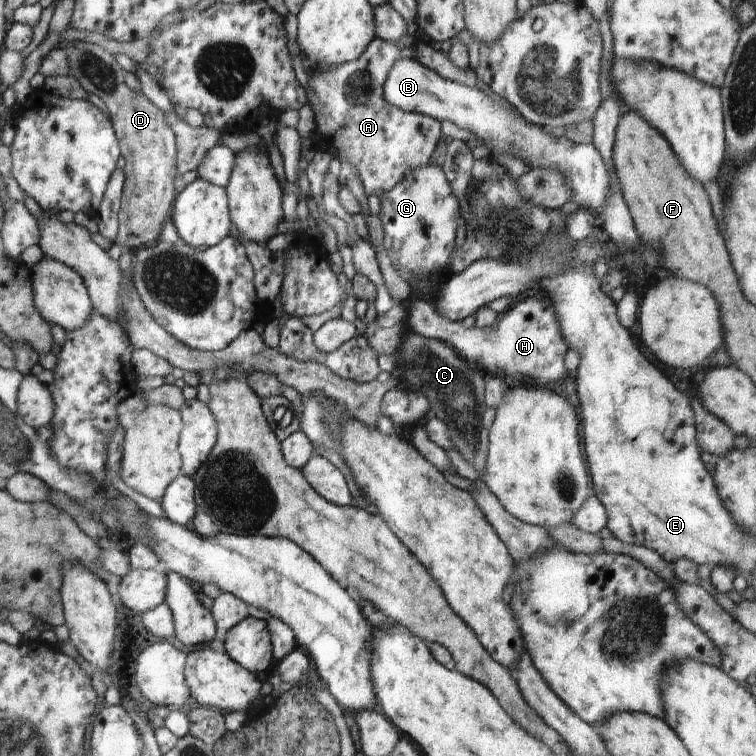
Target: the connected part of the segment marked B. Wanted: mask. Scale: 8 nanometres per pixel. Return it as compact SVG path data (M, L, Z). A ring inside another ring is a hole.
M414 58L398 59L393 64L383 84L383 95L388 104L404 112L414 111L430 115L440 122L450 120L456 126L473 132L477 138L490 140L490 158L494 158L496 162L499 162L499 157L503 154L519 158L518 152L521 152L527 158L528 166L532 164L533 167L558 167L571 186L570 201L590 210L596 216L602 207L605 207L609 182L614 177L614 172L610 173L605 167L603 158L591 142L574 144L564 137L556 138L549 135L544 128L529 123L520 114L520 118L516 118L509 107L500 106L478 87L467 87L462 83L442 78Z

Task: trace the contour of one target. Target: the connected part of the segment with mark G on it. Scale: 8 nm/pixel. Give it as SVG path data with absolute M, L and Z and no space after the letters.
M428 164L410 169L407 175L389 189L380 190L380 212L377 213L384 238L382 246L392 261L392 266L404 276L424 279L446 266L456 244L456 218L459 203L441 166Z

